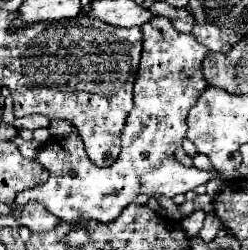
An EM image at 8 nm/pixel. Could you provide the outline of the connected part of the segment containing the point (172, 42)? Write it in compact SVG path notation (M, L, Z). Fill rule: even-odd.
M152 18L142 26L144 50L140 70L134 82L134 108L126 118L122 132L122 152L114 166L98 168L86 156L82 140L76 132L66 138L50 138L40 146L36 160L48 168L50 178L46 184L22 192L28 200L44 204L54 216L66 222L114 222L118 214L130 206L146 206L148 200L176 194L186 194L196 186L218 178L195 167L182 166L174 150L186 138L186 114L198 100L198 94L208 86L202 74L202 60L208 48L202 46L192 34L178 32L168 18Z

